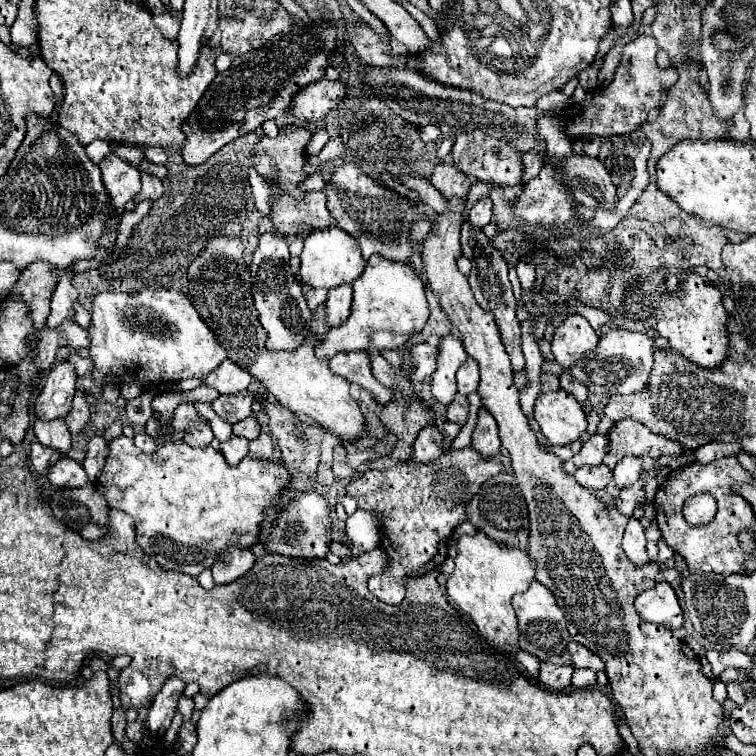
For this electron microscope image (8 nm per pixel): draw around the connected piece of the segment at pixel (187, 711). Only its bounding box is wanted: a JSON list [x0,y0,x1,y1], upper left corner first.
[177,696,195,720]

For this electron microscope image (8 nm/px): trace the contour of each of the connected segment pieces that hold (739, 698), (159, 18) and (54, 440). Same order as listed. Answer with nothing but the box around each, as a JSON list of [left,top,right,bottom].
[[727,682,745,704],[153,13,179,40],[33,416,71,454]]

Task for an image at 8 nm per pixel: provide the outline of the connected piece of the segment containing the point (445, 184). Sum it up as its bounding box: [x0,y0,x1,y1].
[431,164,471,196]

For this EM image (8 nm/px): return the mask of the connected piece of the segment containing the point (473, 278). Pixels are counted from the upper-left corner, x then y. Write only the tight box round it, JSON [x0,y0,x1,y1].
[461,222,525,372]

